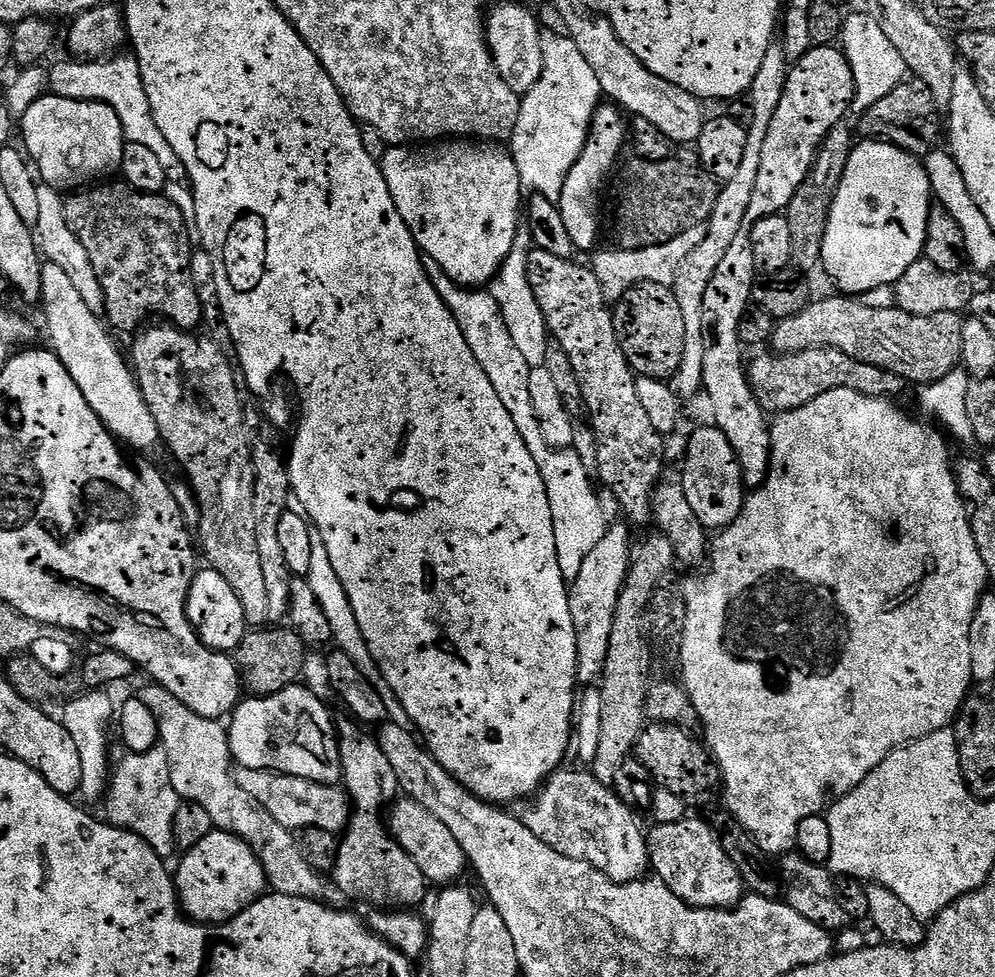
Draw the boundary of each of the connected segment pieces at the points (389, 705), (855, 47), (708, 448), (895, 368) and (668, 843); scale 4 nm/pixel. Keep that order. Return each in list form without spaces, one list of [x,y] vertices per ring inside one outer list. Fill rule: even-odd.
[[[313,531],[310,547],[310,574],[306,579],[310,582],[314,595],[318,597],[326,619],[330,622],[335,647],[339,651],[345,652],[354,662],[354,666],[358,666],[358,670],[362,670],[362,674],[366,674],[370,686],[374,686],[374,690],[378,690],[378,695],[386,705],[388,720],[403,728],[411,729],[410,714],[406,714],[402,702],[398,702],[398,694],[394,694],[394,690],[390,690],[390,682],[386,682],[386,678],[382,678],[382,670],[378,670],[378,666],[366,646],[366,638],[362,638],[362,630],[358,630],[358,618],[354,618],[354,609],[350,607],[350,598],[346,598],[346,589],[343,588],[342,582],[338,582],[338,574],[334,574],[334,566],[330,563],[330,554],[326,554],[326,542],[322,542],[322,534]]]
[[[857,10],[856,13],[845,15],[844,28],[840,32],[839,43],[846,59],[850,62],[850,70],[854,74],[854,98],[852,108],[862,113],[874,102],[886,98],[890,90],[894,90],[909,75],[906,62],[902,62],[902,54],[886,38],[882,26],[866,11]]]
[[[714,426],[700,428],[688,440],[688,449],[684,452],[684,489],[694,514],[698,514],[698,522],[709,530],[729,528],[738,518],[746,499],[746,489],[742,470],[738,466],[738,458],[726,442],[726,434]]]
[[[835,294],[813,299],[798,314],[785,320],[777,320],[772,332],[770,348],[773,353],[790,355],[811,348],[833,348],[848,354],[850,358],[861,360],[876,366],[881,373],[893,372],[915,386],[933,384],[936,380],[946,378],[946,374],[957,371],[962,354],[962,326],[965,317],[959,312],[942,314],[910,314],[906,310],[892,307],[886,310],[874,310],[867,302],[861,302],[848,294]]]
[[[687,816],[682,822],[653,825],[647,833],[649,861],[662,870],[668,862],[667,877],[678,898],[692,908],[732,908],[743,899],[746,886],[740,870],[723,850],[719,835],[702,820]]]

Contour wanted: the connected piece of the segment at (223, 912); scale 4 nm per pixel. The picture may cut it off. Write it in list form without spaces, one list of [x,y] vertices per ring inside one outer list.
[[[214,830],[206,834],[206,838],[198,842],[198,846],[194,846],[179,858],[180,865],[174,868],[176,895],[183,915],[198,924],[225,924],[227,920],[233,920],[235,916],[242,914],[242,910],[246,910],[255,900],[265,895],[268,888],[268,879],[262,870],[262,862],[258,862],[254,850],[250,850],[250,846],[246,846],[246,842],[242,842],[242,838],[234,834]]]

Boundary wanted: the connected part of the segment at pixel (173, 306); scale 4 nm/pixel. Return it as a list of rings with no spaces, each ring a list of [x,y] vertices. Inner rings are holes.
[[[108,182],[73,191],[69,195],[72,197],[64,204],[64,220],[72,231],[69,233],[78,242],[82,242],[82,246],[86,246],[90,262],[94,262],[98,282],[102,282],[107,323],[113,329],[125,328],[132,332],[147,316],[165,316],[170,323],[177,324],[180,328],[201,327],[204,311],[192,277],[194,236],[190,231],[189,217],[187,220],[183,210],[174,201],[167,200],[167,195],[140,192],[126,182],[104,183]]]

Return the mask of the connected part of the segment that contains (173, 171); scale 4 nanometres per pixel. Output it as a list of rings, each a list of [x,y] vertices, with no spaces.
[[[116,54],[111,58],[99,60],[81,60],[79,58],[67,58],[60,60],[48,72],[48,84],[51,95],[70,98],[71,100],[92,100],[95,104],[105,104],[118,114],[118,122],[122,122],[125,141],[129,144],[138,142],[147,146],[162,162],[162,170],[166,170],[169,181],[183,181],[186,173],[178,154],[166,140],[162,130],[155,122],[155,116],[150,108],[150,102],[146,96],[144,83],[140,77],[140,63],[135,55]]]

